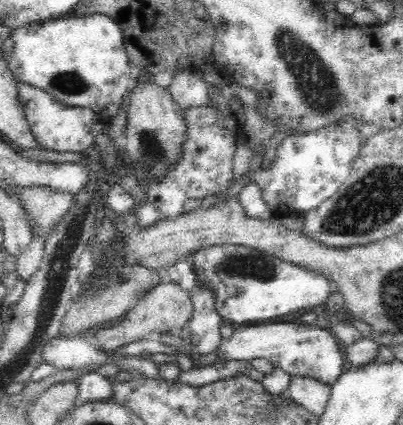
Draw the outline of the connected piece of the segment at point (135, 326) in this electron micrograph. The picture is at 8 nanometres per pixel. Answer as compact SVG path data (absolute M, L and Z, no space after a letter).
M170 281L159 283L150 291L147 291L137 302L137 305L120 320L116 320L111 328L99 329L95 337L98 340L99 350L112 351L119 346L125 346L129 342L139 340L150 332L166 333L169 329L181 330L187 326L187 322L192 318L193 304L187 291L179 287L179 283Z

